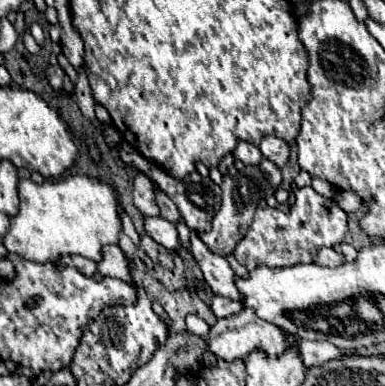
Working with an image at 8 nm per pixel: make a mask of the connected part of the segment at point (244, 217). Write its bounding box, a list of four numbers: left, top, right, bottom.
[197,159,281,257]

